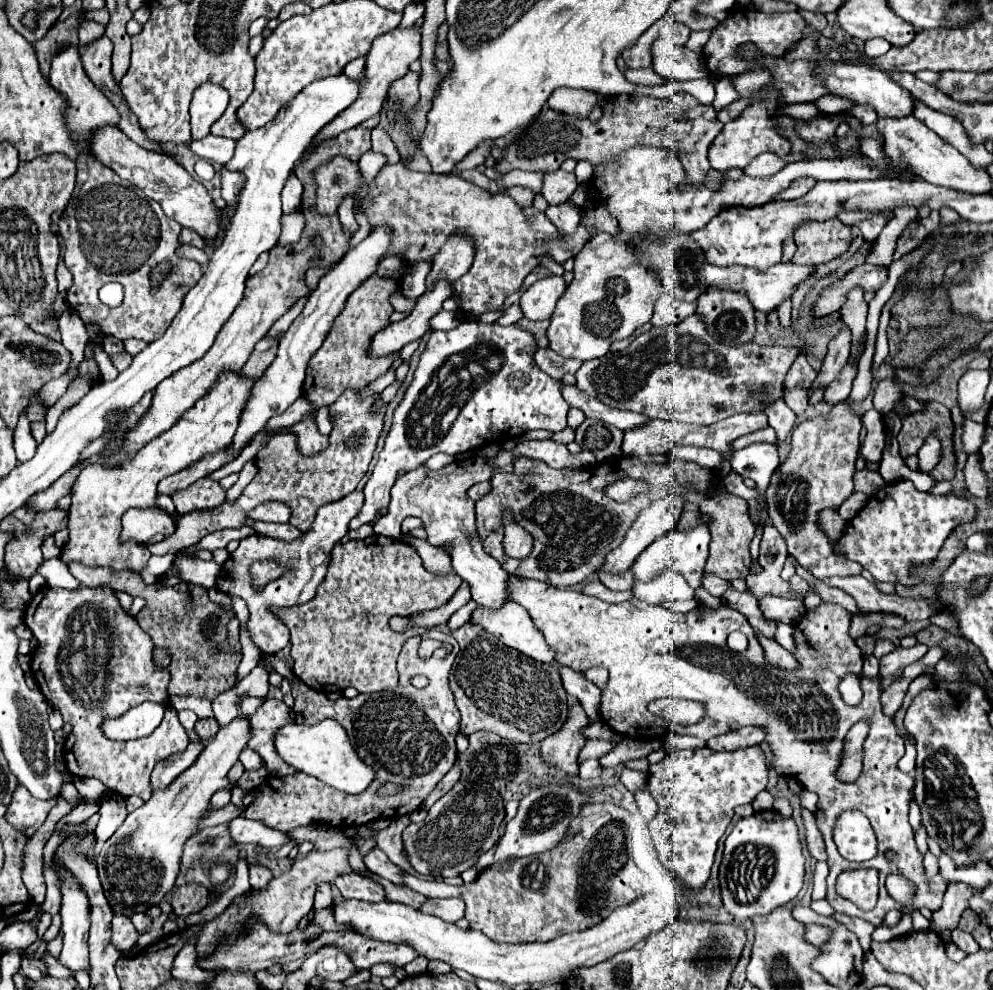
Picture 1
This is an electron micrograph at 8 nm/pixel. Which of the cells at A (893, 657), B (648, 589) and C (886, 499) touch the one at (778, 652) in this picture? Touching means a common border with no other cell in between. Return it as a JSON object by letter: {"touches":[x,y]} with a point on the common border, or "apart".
{"A":"apart","B":"apart","C":"apart"}

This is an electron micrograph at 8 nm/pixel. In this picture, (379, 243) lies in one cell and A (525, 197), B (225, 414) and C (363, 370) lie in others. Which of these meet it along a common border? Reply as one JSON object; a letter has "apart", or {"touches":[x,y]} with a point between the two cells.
{"A":"apart","B":{"touches":[241,413]},"C":{"touches":[330,328]}}

